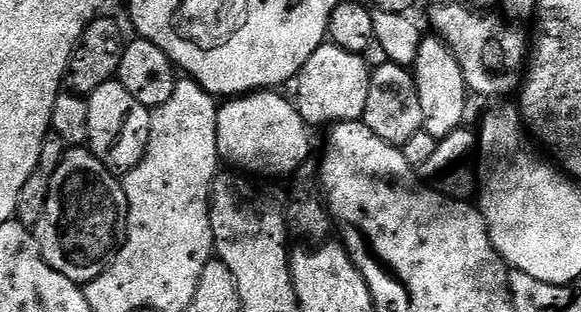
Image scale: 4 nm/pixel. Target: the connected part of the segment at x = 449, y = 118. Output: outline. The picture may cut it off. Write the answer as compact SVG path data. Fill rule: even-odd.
M437 36L423 37L420 52L412 67L416 92L420 96L420 109L424 112L422 129L438 139L447 138L452 132L463 129L466 118L466 98L468 87L464 80L464 72L460 72L460 64L456 56L441 38Z

